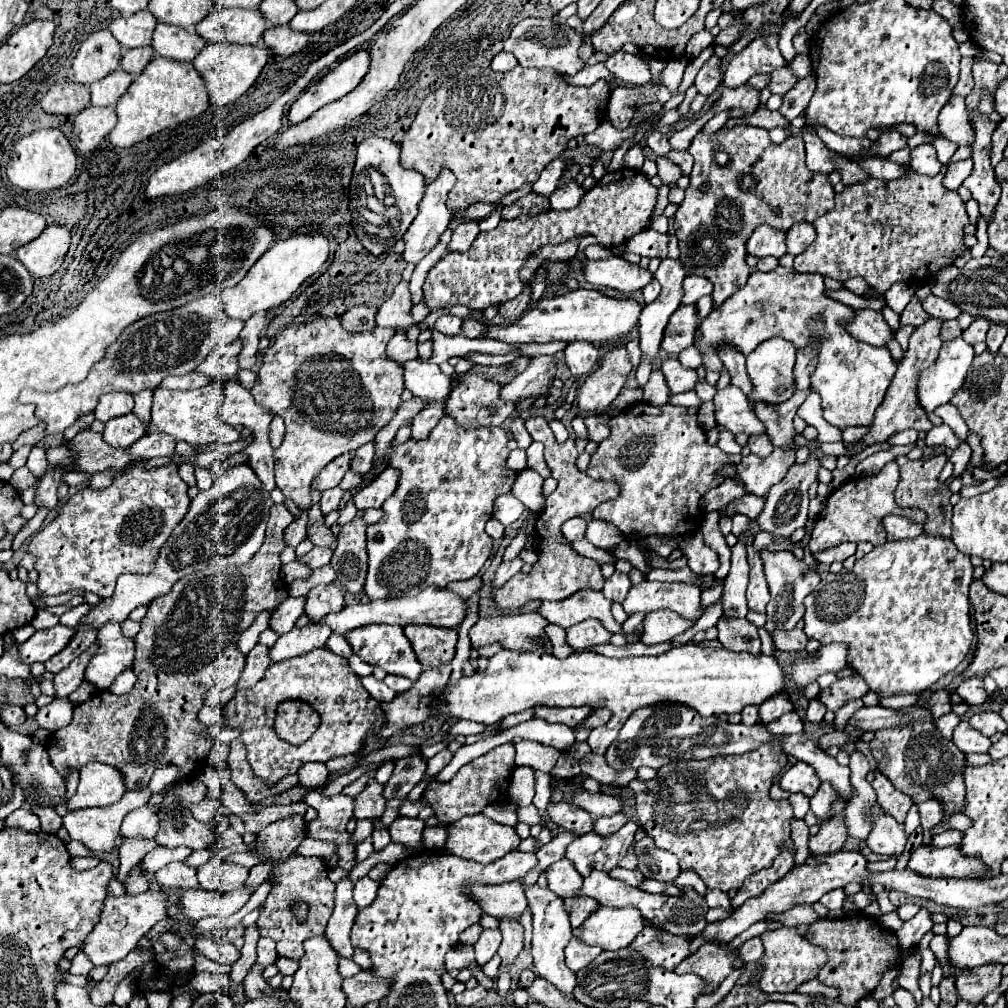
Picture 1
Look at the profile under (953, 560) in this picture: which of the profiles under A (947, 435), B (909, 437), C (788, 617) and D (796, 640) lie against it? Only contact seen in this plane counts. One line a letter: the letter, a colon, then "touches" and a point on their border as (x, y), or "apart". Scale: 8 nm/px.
A: apart
B: apart
C: touches (808, 595)
D: touches (806, 634)

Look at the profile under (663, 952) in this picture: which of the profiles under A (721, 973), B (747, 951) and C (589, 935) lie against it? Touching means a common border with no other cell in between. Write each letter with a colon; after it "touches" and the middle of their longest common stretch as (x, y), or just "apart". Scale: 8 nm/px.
A: touches (682, 960)
B: apart
C: touches (636, 936)

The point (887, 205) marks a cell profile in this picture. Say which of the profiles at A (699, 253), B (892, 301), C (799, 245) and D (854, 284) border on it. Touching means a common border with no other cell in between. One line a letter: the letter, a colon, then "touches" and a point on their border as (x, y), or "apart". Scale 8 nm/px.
A: touches (828, 210)
B: touches (895, 283)
C: touches (811, 243)
D: touches (860, 277)

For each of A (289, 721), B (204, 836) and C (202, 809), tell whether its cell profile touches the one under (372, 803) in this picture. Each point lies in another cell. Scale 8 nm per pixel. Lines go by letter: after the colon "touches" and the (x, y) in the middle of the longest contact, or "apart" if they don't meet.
A: apart
B: apart
C: apart

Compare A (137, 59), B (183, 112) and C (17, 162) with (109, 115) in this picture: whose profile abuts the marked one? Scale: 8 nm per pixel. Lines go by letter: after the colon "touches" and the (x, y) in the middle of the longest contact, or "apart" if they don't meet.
A: apart
B: touches (116, 123)
C: touches (72, 144)

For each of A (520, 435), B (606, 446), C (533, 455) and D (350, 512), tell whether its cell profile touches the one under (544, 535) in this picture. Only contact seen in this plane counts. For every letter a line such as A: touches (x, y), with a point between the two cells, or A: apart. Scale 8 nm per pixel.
A: touches (527, 431)
B: touches (607, 480)
C: touches (544, 456)
D: apart

